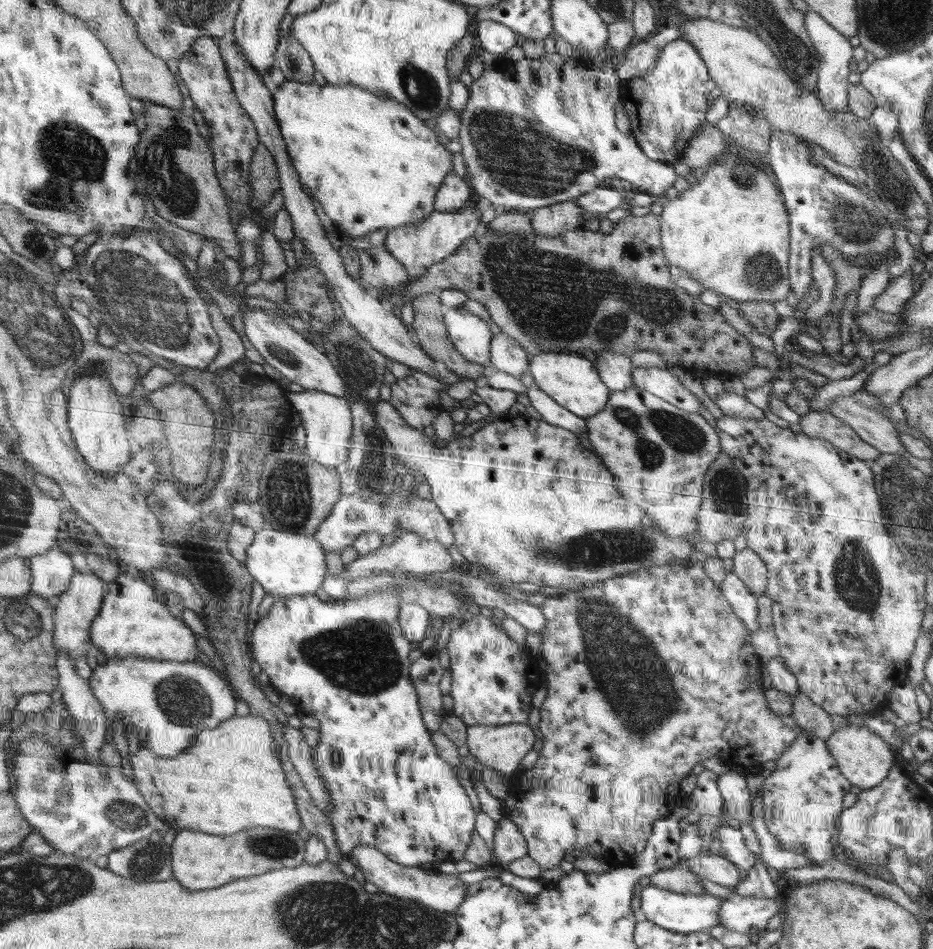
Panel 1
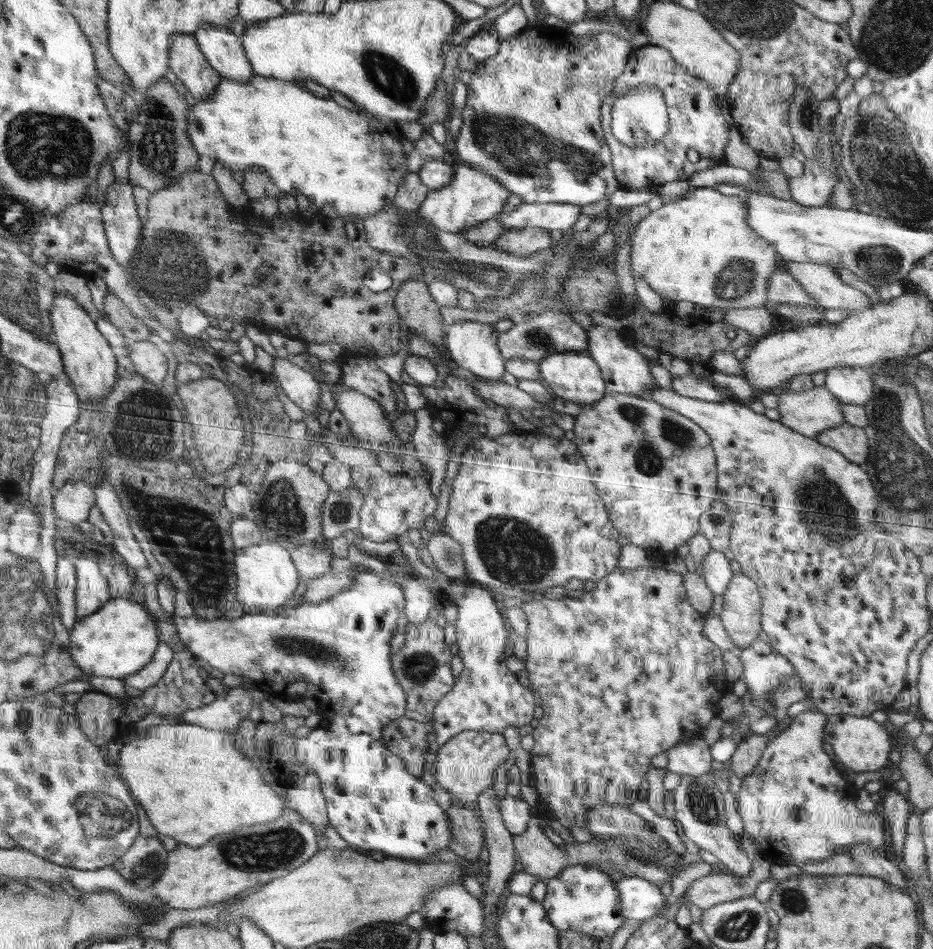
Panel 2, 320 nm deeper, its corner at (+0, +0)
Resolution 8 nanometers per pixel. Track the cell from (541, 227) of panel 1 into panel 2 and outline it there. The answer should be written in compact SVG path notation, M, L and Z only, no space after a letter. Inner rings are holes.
M527 226L504 231L492 246L513 256L528 257L550 249L553 244L550 230Z

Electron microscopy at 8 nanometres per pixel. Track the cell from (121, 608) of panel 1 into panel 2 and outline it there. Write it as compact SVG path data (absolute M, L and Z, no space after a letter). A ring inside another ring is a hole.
M117 597L94 615L77 619L71 632L71 659L84 674L122 679L152 660L161 642L158 633L157 626L140 604L130 602L130 598Z

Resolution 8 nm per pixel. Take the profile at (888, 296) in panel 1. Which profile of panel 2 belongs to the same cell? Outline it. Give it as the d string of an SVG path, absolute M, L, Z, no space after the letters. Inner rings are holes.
M780 259L778 268L792 274L802 285L806 294L813 298L815 304L819 304L822 309L858 310L870 307L867 295L842 283L838 273L828 264L800 263Z

